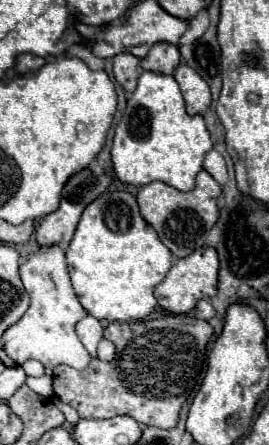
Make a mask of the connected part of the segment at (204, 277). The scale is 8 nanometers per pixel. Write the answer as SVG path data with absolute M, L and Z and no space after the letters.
M200 248L192 252L186 258L180 258L174 262L174 266L168 270L164 282L156 286L154 294L158 300L158 306L172 314L188 314L194 310L196 302L202 298L212 298L216 294L216 278L218 278L218 256L214 248Z

